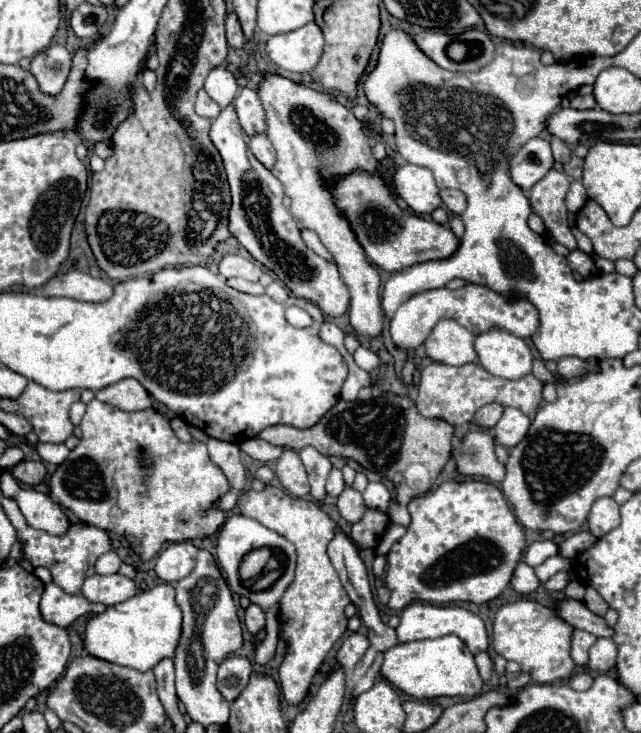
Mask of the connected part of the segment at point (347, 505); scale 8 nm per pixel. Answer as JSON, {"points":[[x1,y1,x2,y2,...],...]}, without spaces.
{"points":[[347,486,347,488,339,494,339,498,337,498,337,510,339,510,339,514,341,514,347,522,353,524,353,522,359,522,359,520,361,520,363,512,367,510,367,506,365,506,365,502,363,502,361,492,357,492,355,488]]}

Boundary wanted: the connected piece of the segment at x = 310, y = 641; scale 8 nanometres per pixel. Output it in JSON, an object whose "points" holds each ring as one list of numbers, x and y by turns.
{"points":[[265,486,265,490,261,492,247,490,239,498,237,506,243,516,253,518,261,522,265,528,281,534,297,550,295,580,283,594,283,600,279,600,281,634,287,644,287,654,279,668,279,682,285,700,289,704,299,704,305,698,311,680,319,670,319,666,323,664,323,660,327,658,329,650,347,630,347,618,343,610,351,600,325,552,329,540,341,528,315,502,309,502,305,498,295,498,277,486]]}

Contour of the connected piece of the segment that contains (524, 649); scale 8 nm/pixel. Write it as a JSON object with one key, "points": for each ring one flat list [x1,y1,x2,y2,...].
{"points":[[517,600,501,606,493,620,493,648,505,660,515,660,521,664,523,672,529,672,531,678,539,684,551,684,555,680,565,680,575,674,575,664,569,656,573,628,565,624,555,610,531,602]]}

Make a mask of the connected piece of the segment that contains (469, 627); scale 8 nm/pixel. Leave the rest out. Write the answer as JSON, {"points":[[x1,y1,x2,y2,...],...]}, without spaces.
{"points":[[416,600,403,610,401,622,397,626,397,638,399,638,399,642,431,640,431,638,441,638,441,636,447,636,447,634,457,634,473,654,477,654,481,650,487,650,487,646,489,646,487,630,485,630,483,620,477,614,473,614,473,612,461,608,461,606,436,606,429,603,424,604]]}

